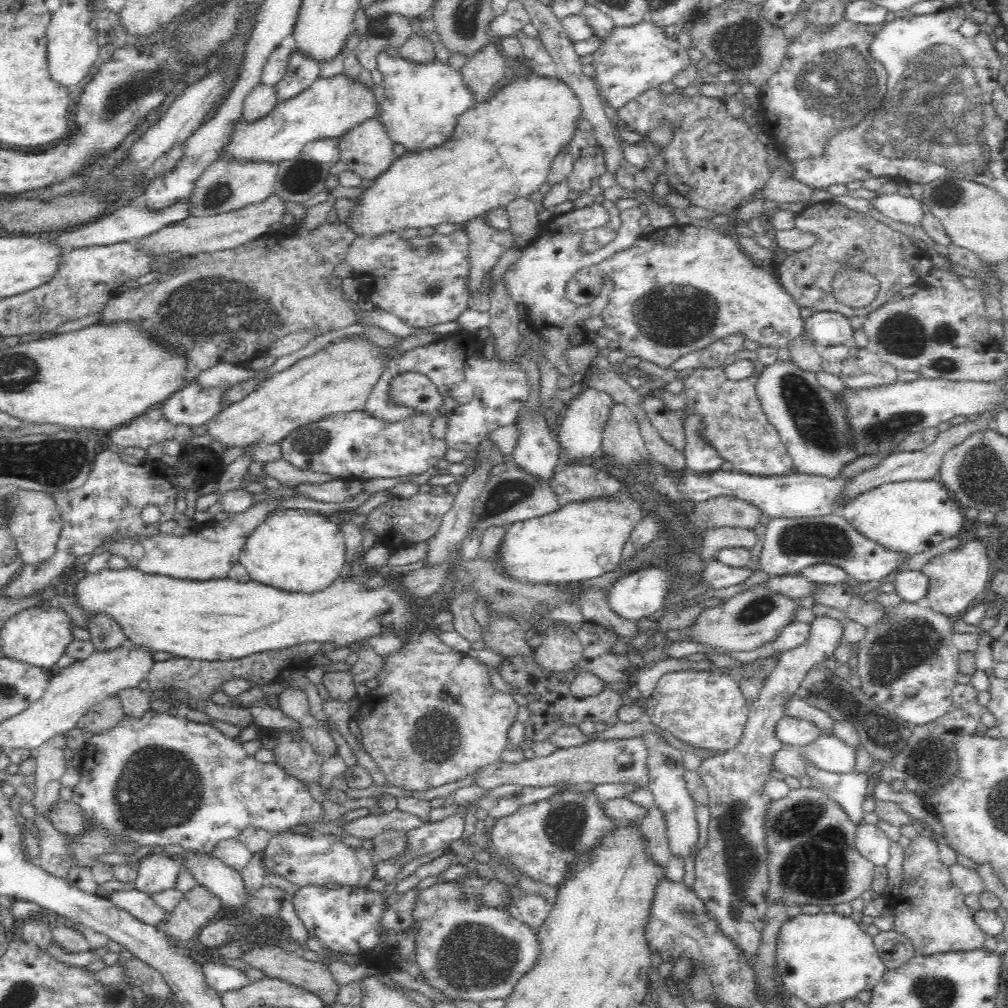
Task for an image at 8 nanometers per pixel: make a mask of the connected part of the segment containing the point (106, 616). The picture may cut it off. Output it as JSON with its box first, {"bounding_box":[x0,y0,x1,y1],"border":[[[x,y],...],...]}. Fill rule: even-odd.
{"bounding_box":[88,611,127,650],"border":[[[106,611],[89,614],[88,632],[94,650],[114,648],[126,642],[127,639],[122,631],[122,625]]]}

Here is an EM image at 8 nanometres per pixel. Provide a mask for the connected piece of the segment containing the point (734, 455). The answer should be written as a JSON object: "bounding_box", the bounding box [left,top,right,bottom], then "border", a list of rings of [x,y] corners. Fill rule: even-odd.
{"bounding_box":[650,349,793,476],"border":[[[743,349],[726,359],[722,366],[695,369],[692,374],[685,376],[684,388],[680,394],[672,394],[665,386],[654,386],[650,393],[674,411],[683,425],[690,414],[697,417],[701,426],[699,435],[723,460],[732,463],[732,470],[758,476],[786,475],[793,466],[792,457],[788,453],[788,447],[782,442],[778,429],[768,419],[756,390],[758,378],[762,376],[764,368],[766,365],[760,362],[756,351]],[[740,359],[752,361],[756,372],[744,380],[726,378],[723,368]]]}

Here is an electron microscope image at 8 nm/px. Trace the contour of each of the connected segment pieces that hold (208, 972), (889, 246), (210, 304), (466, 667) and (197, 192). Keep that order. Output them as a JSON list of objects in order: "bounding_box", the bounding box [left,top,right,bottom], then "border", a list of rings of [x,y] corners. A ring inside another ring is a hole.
[{"bounding_box":[202,960,251,993],"border":[[[212,960],[205,962],[202,966],[206,981],[210,987],[216,989],[219,993],[240,990],[251,984],[248,974],[244,970],[234,968],[234,966],[213,962]]]},{"bounding_box":[774,198,933,319],"border":[[[832,198],[804,207],[794,218],[794,223],[798,230],[814,232],[818,238],[817,245],[797,251],[790,257],[781,257],[775,263],[774,269],[779,274],[779,284],[783,290],[792,295],[800,308],[810,308],[814,313],[836,312],[848,319],[853,316],[866,317],[872,310],[889,302],[902,288],[923,283],[933,269],[929,253],[907,236],[874,220],[870,213],[851,210],[844,204],[833,202]],[[842,266],[870,272],[881,283],[880,293],[870,306],[854,309],[833,296],[832,280],[839,270],[842,270]]]},{"bounding_box":[99,221,360,382],"border":[[[325,221],[302,236],[294,236],[293,232],[286,234],[270,230],[258,239],[234,249],[197,252],[189,256],[186,264],[160,274],[154,278],[154,282],[145,286],[137,284],[128,291],[113,296],[101,311],[99,322],[126,319],[140,323],[144,329],[167,340],[171,346],[188,350],[190,362],[186,372],[187,382],[196,380],[203,370],[221,362],[244,365],[263,355],[276,340],[297,330],[318,326],[322,334],[358,324],[360,317],[344,297],[342,279],[333,274],[338,264],[344,263],[354,238],[357,238],[355,231],[348,224]]]},{"bounding_box":[354,628,519,792],"border":[[[434,628],[424,629],[421,632],[412,632],[409,637],[403,639],[403,642],[404,645],[400,651],[381,656],[384,667],[375,676],[378,681],[378,687],[374,691],[361,694],[360,706],[354,715],[354,720],[361,731],[362,747],[376,762],[388,784],[404,788],[404,790],[412,790],[412,792],[424,792],[424,790],[430,790],[430,788],[436,788],[436,786],[442,786],[442,784],[462,780],[466,776],[473,774],[474,771],[501,760],[503,751],[506,747],[509,747],[507,734],[515,722],[519,706],[512,696],[498,692],[492,687],[488,666],[478,658],[466,656],[465,652],[454,651],[452,647],[445,645],[438,638],[438,630]]]},{"bounding_box":[190,72,380,216],"border":[[[345,72],[315,80],[304,92],[289,101],[278,102],[270,114],[258,122],[236,122],[226,152],[200,175],[190,194],[191,216],[222,214],[262,202],[274,188],[281,160],[298,158],[305,144],[339,139],[360,122],[376,116],[380,102],[370,86]]]}]

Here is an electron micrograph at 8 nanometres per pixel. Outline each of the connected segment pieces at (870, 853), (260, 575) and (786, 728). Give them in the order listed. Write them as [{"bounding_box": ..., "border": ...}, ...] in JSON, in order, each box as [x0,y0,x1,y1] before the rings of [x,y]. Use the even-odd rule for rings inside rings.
[{"bounding_box":[855,819,891,866],"border":[[[863,819],[855,824],[855,845],[862,856],[874,866],[886,866],[889,860],[891,841],[877,825],[865,822]]]},{"bounding_box":[239,507,346,591],"border":[[[276,507],[270,509],[250,533],[244,548],[240,551],[239,561],[248,571],[250,579],[289,591],[317,591],[338,578],[346,563],[346,539],[338,527],[338,522],[332,522],[330,518],[318,511]]]},{"bounding_box":[777,715,822,748],"border":[[[787,715],[777,725],[778,740],[794,748],[797,746],[805,748],[810,742],[817,740],[821,734],[822,730],[816,724],[794,716]]]}]

